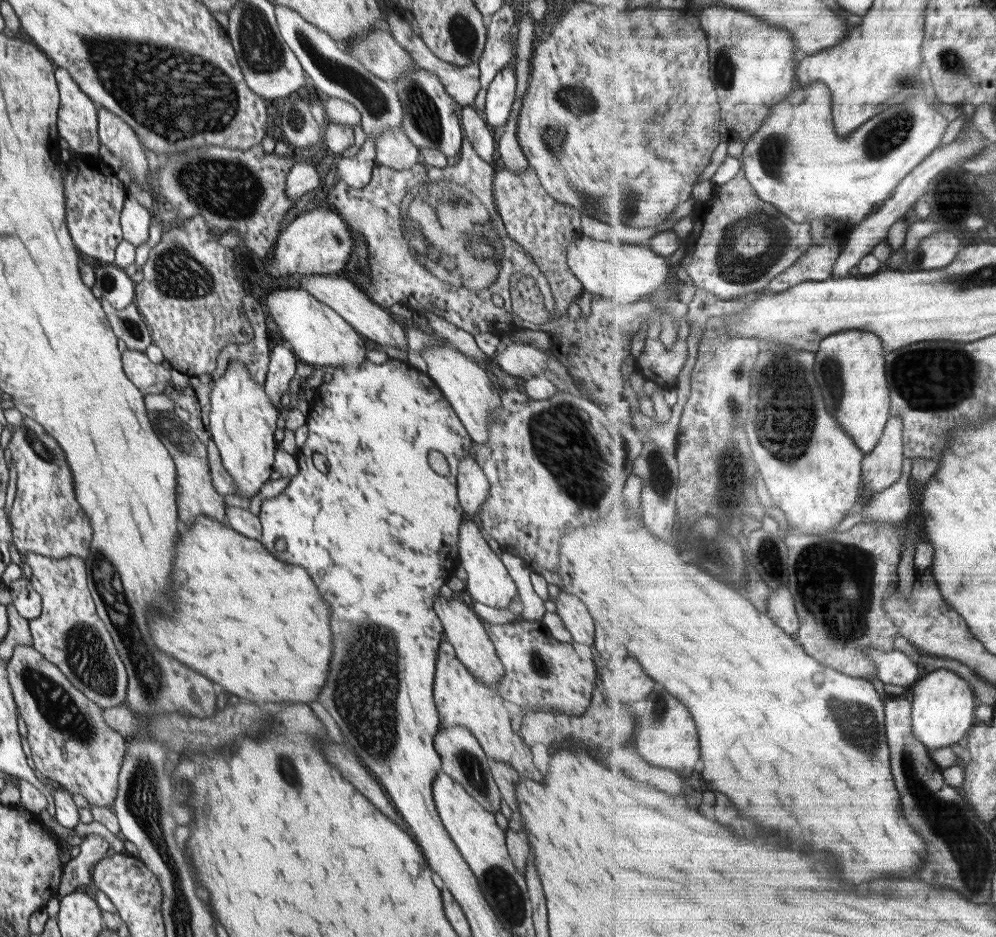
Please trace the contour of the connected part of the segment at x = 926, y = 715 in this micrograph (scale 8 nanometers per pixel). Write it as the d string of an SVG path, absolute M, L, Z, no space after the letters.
M950 668L929 673L914 685L915 727L921 741L931 749L944 748L962 742L976 726L979 699L972 684Z

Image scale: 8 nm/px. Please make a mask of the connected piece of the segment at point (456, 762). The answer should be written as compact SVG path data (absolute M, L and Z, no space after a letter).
M463 726L441 727L433 737L436 752L441 756L441 770L452 777L458 784L466 789L466 792L476 803L482 805L484 810L497 813L501 810L501 794L489 765L489 758L485 755L476 737Z

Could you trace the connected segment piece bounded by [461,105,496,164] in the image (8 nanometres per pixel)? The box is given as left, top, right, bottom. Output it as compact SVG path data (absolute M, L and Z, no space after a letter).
M462 106L461 113L463 138L471 140L471 145L482 160L493 164L496 146L492 129L474 106Z

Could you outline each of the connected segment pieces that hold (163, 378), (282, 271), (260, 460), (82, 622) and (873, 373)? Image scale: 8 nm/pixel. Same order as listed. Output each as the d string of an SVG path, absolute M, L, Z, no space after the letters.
M126 350L122 354L122 367L130 382L144 395L162 394L172 384L170 370L148 360L144 352Z
M317 207L300 213L277 238L266 270L270 278L294 278L297 274L337 274L354 248L354 236L345 220L330 207Z
M236 360L228 366L221 377L216 379L216 382L212 382L209 392L209 409L208 430L219 448L222 466L238 485L239 492L236 495L251 499L264 486L264 483L270 480L270 474L273 471L274 455L276 455L276 449L279 448L275 441L278 409L268 400L262 385L254 382L254 377L248 368Z
M24 553L22 560L32 569L31 583L36 592L40 594L43 606L39 617L29 621L33 647L48 662L55 664L80 692L83 692L97 705L102 708L112 708L118 706L120 702L124 702L128 676L126 676L124 663L113 643L113 638L110 638L111 634L98 616L96 605L90 596L85 559L72 555L53 559L36 553Z
M864 330L831 335L822 342L818 352L816 372L820 376L828 408L840 419L848 432L856 437L867 453L876 450L896 415L888 376L888 354L882 336Z

